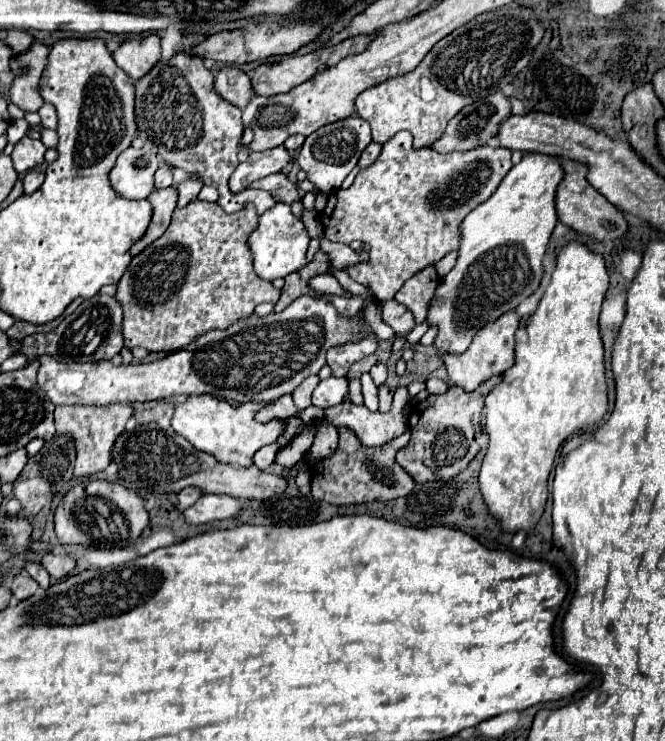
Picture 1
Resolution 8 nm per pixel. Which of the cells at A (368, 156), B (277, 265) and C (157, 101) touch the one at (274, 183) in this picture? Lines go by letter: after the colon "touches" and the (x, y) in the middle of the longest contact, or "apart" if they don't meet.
A: apart
B: touches (284, 203)
C: touches (264, 190)

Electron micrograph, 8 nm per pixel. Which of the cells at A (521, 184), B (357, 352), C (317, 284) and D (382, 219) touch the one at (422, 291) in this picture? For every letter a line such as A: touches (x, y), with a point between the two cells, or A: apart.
A: touches (432, 299)
B: apart
C: apart
D: touches (411, 276)

